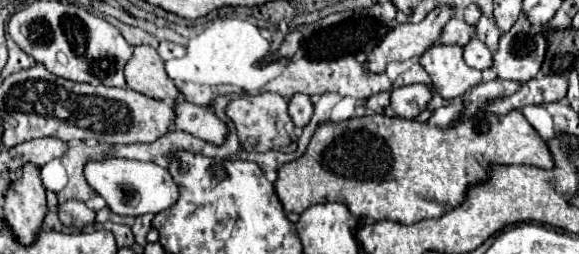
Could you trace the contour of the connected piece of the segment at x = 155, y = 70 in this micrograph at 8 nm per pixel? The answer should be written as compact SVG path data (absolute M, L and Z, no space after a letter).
M149 44L133 48L133 56L125 64L125 80L131 90L155 100L175 100L179 96L179 90L163 68L161 56Z

